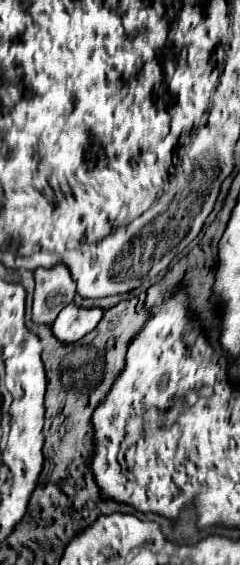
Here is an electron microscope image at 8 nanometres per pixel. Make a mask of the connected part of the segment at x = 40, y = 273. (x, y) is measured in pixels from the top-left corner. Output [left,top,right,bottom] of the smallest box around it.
[32,264,76,324]

